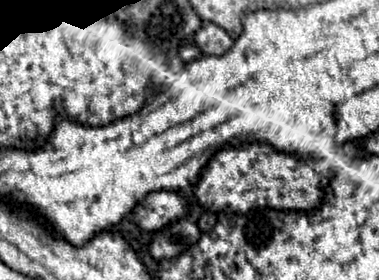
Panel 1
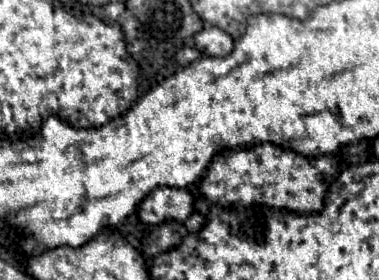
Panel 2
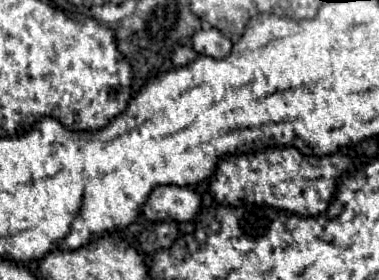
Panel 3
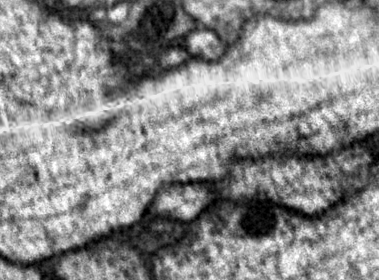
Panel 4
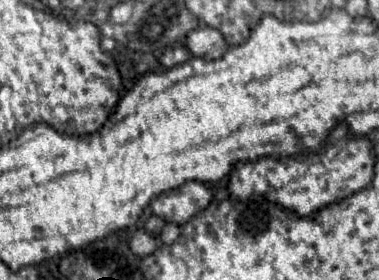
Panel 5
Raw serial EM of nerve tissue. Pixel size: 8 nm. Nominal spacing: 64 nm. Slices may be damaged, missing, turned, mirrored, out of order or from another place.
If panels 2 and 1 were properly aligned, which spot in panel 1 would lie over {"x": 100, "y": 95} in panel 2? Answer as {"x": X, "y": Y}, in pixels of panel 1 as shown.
{"x": 104, "y": 97}

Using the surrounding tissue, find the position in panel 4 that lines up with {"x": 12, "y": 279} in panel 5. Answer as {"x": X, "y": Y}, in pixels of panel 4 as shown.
{"x": 16, "y": 278}

